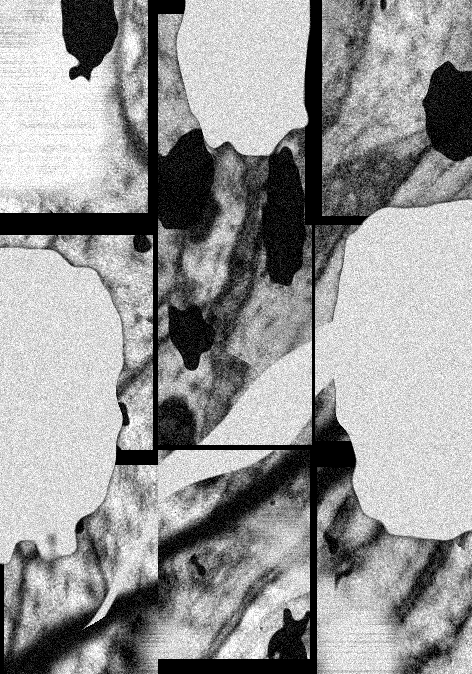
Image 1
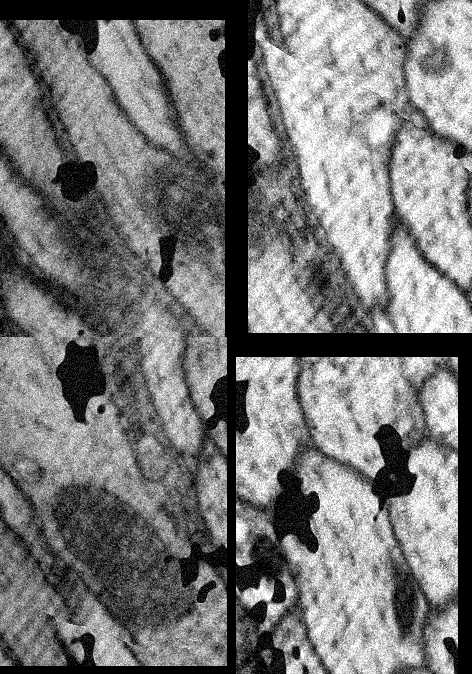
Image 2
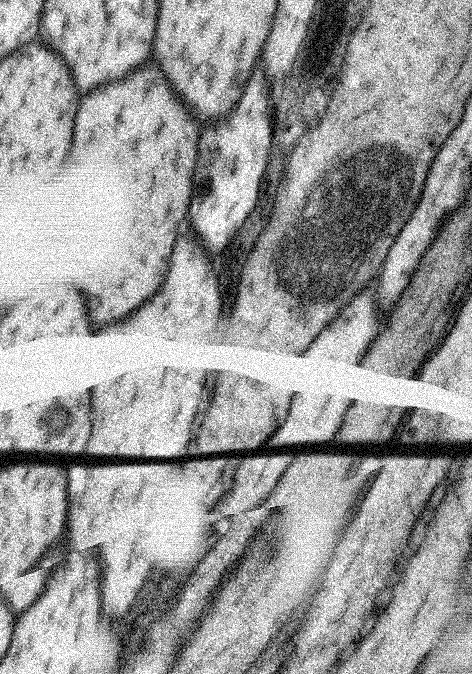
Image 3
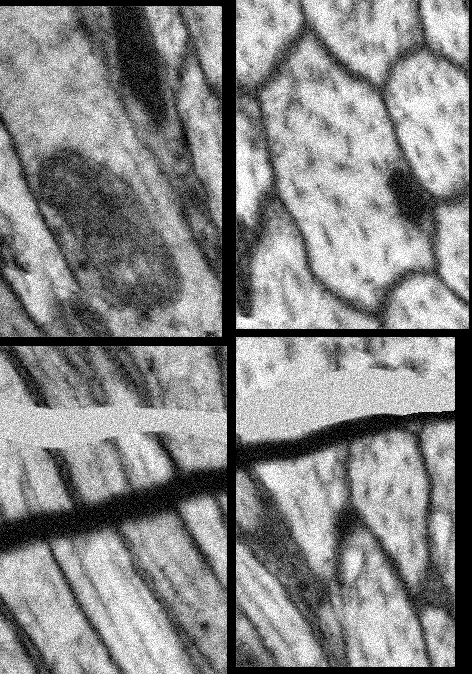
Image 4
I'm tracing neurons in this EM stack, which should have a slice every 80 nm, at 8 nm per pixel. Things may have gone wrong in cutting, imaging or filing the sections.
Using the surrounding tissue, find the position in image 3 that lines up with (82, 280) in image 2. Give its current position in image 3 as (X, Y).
(360, 603)

